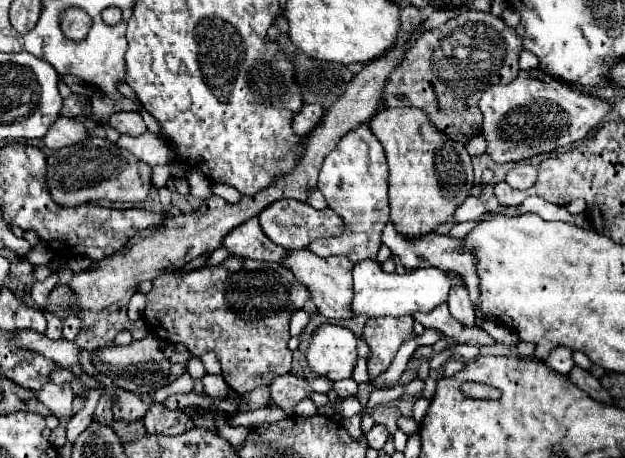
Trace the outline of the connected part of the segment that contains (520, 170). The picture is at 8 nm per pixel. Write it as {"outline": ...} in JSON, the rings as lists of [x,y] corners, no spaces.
{"outline":[[[516,164],[504,180],[516,190],[528,190],[536,182],[536,168],[532,164]]]}

